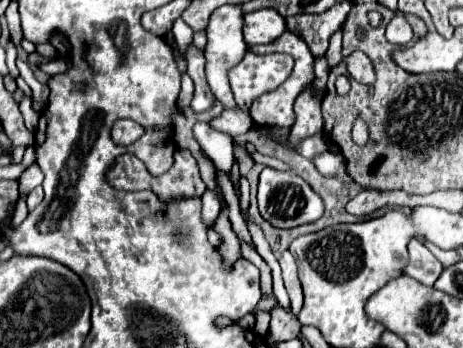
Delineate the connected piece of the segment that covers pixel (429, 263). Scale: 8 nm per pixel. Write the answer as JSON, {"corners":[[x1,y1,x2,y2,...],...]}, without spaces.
{"corners":[[412,240,408,244,408,254,410,258,404,268,404,274,416,278,426,286,432,286,438,280,444,266,432,256,432,252,420,240]]}

